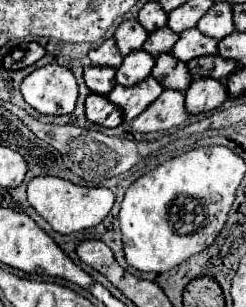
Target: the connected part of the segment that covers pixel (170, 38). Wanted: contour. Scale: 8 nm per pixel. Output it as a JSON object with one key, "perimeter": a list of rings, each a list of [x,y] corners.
{"perimeter":[[[165,26],[165,28],[159,28],[149,34],[147,42],[143,44],[143,50],[149,52],[153,58],[157,58],[163,52],[171,52],[177,40],[179,40],[179,36],[171,28]]]}

